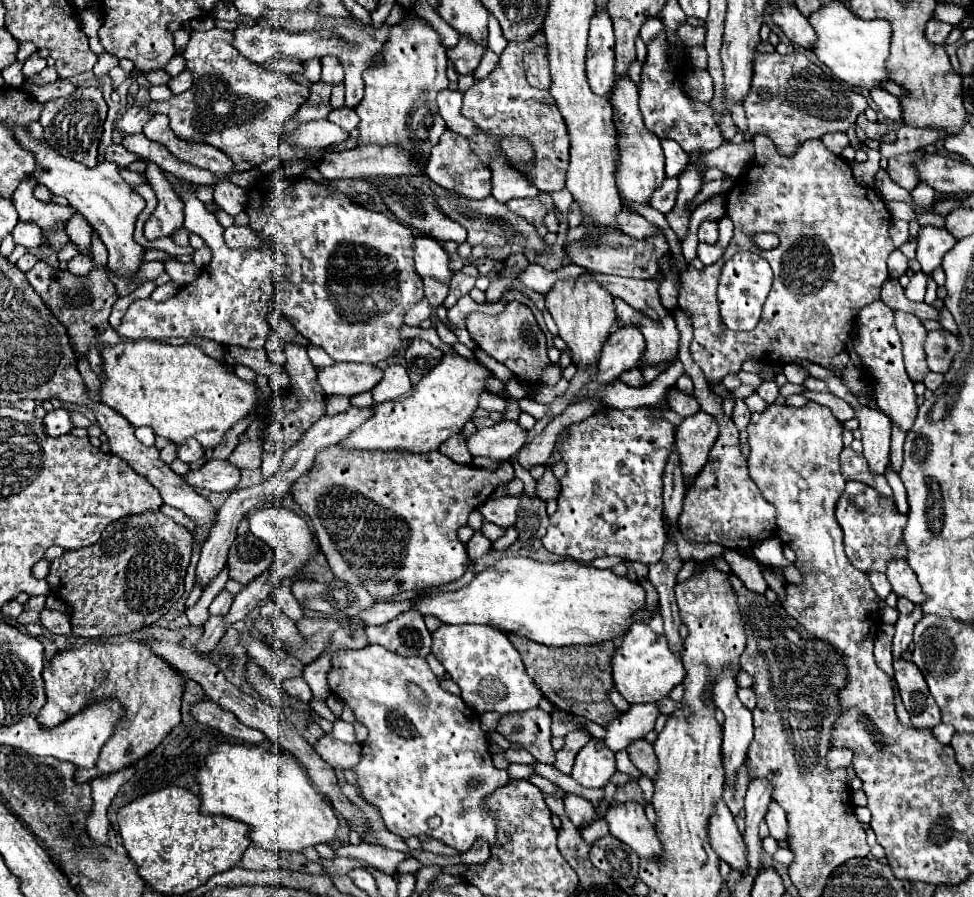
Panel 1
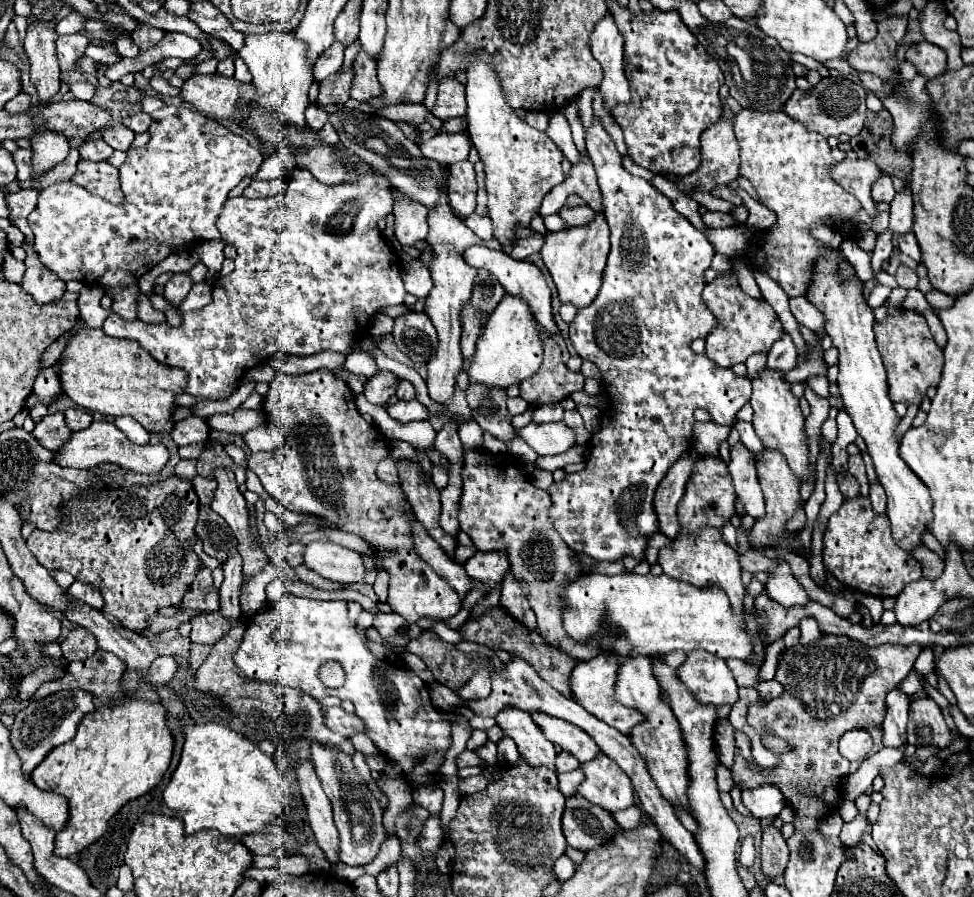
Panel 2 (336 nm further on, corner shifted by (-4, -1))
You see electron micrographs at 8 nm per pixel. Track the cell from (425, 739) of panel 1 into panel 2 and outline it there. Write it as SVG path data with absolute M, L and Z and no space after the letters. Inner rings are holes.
M289 594L271 610L257 612L249 618L243 642L233 660L237 668L253 680L297 688L315 700L325 696L351 700L357 716L367 726L365 734L381 754L397 762L409 780L417 780L419 784L435 780L445 752L451 746L451 724L441 720L439 710L435 710L429 700L427 686L415 672L393 668L391 662L383 662L371 654L365 632L357 630L357 624L347 616L347 602L321 602ZM283 626L291 632L291 644L285 648L277 646L271 638L271 634ZM327 660L337 660L343 666L343 688L327 688L315 674L315 666Z

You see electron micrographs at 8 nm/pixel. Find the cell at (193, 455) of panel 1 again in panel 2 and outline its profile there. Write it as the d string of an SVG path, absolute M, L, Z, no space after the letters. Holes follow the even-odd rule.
M189 416L175 424L175 430L171 430L171 438L177 446L187 446L195 442L205 442L209 436L209 428L203 418Z

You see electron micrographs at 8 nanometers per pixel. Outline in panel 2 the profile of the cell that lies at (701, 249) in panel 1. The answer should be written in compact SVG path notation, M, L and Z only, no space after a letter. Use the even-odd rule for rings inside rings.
M599 120L593 122L593 126L589 128L589 136L587 136L587 154L595 166L595 172L597 172L597 178L599 178L599 188L601 188L601 194L603 194L603 210L605 210L605 218L607 218L607 224L611 228L611 252L609 252L609 260L607 260L607 266L605 266L605 272L603 272L603 286L595 298L595 302L591 302L591 306L583 308L583 310L577 310L577 316L573 318L571 326L569 326L569 338L573 342L573 348L577 350L577 354L583 358L583 360L589 360L593 362L599 370L601 370L601 376L603 376L603 390L611 402L611 406L607 408L607 418L609 422L603 422L601 424L601 430L597 434L593 434L591 438L591 456L587 458L587 466L583 472L577 472L577 474L566 474L563 482L553 482L551 488L549 488L549 494L551 494L551 510L549 510L549 516L553 518L555 522L555 530L559 532L559 536L563 538L563 542L575 550L577 554L587 554L595 560L619 560L627 554L635 556L635 558L645 558L645 538L653 532L657 532L657 514L655 514L655 508L653 508L653 494L655 494L655 488L657 484L665 478L667 470L681 458L681 454L689 448L689 446L679 446L679 440L683 442L689 442L691 440L691 434L693 434L693 412L695 408L705 408L709 414L713 414L713 418L719 418L721 424L733 424L735 422L735 414L739 408L743 408L749 398L751 398L751 380L749 378L743 378L743 376L737 376L731 368L719 368L715 366L705 354L695 354L691 350L691 342L695 338L705 338L705 334L709 330L713 330L713 326L717 326L717 320L715 316L707 310L703 298L701 298L701 292L703 292L703 286L705 286L705 270L709 270L711 266L711 260L713 260L713 246L707 242L707 238L691 226L691 222L681 216L673 204L661 194L657 192L647 180L643 178L637 178L637 176L631 176L629 172L623 170L621 166L621 154L617 152L611 136L603 130L603 126L599 124Z

